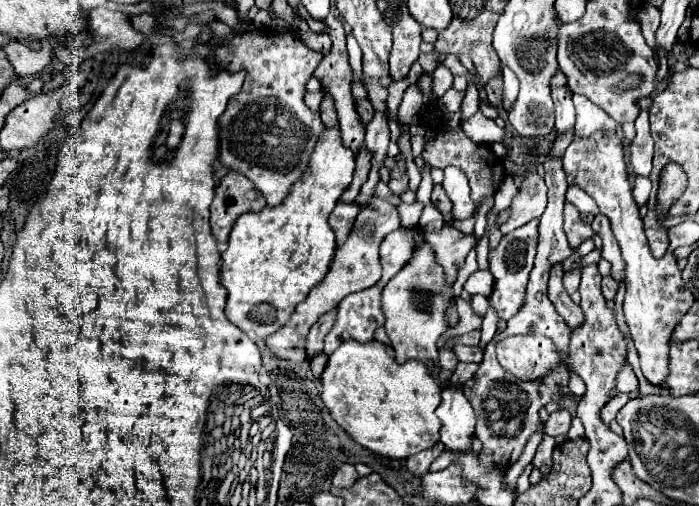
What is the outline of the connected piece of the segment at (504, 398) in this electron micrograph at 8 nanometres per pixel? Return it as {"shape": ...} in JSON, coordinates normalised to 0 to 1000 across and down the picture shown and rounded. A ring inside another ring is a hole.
{"shape":[[[704,670],[692,686],[687,729],[672,753],[661,761],[661,773],[681,816],[681,864],[690,872],[690,891],[684,899],[687,919],[692,919],[692,927],[724,931],[741,911],[755,868],[764,856],[775,856],[778,836],[773,832],[770,812],[773,804],[787,796],[790,785],[798,785],[798,761],[813,757],[813,733],[807,729],[807,721],[801,721],[801,729],[778,741],[770,753],[744,753],[741,745],[732,745],[727,733],[721,733],[718,721],[712,721],[707,686],[710,678]]]}

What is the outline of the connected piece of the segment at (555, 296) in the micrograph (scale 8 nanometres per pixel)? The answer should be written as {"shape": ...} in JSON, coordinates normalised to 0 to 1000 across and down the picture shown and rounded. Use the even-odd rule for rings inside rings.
{"shape":[[[795,520],[787,536],[787,559],[784,559],[784,583],[795,607],[795,615],[807,626],[807,634],[824,650],[824,642],[830,642],[830,634],[835,634],[835,619],[830,615],[830,603],[824,603],[815,583],[810,583],[807,567],[804,567],[804,520]]]}

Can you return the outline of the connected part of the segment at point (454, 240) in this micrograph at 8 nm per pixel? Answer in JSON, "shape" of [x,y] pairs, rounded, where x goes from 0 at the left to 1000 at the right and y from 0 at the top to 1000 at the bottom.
{"shape":[[[635,445],[632,457],[627,457],[627,460],[604,460],[601,457],[601,464],[618,480],[621,496],[627,500],[629,524],[638,536],[641,555],[652,551],[652,540],[664,524],[667,504],[684,484],[684,472],[678,460],[664,464],[661,457],[649,453],[647,445]]]}

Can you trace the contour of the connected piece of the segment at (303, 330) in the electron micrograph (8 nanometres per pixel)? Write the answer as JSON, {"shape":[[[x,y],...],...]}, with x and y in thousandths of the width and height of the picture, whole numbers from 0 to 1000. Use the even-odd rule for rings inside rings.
{"shape":[[[538,389],[538,397],[532,393],[512,421],[509,441],[504,449],[504,460],[495,472],[495,480],[481,496],[481,504],[475,512],[475,524],[472,524],[472,536],[466,540],[464,555],[443,575],[438,595],[423,603],[415,634],[403,650],[398,650],[389,666],[381,670],[381,694],[386,702],[398,706],[398,709],[409,709],[409,713],[418,713],[418,717],[438,713],[438,706],[435,706],[435,674],[438,670],[432,670],[432,666],[438,666],[443,646],[455,634],[455,626],[464,623],[469,611],[481,607],[486,591],[492,591],[501,579],[526,571],[544,551],[546,528],[544,528],[544,512],[541,512],[541,484],[555,460],[561,460],[569,449],[572,449],[569,413],[564,405],[558,405],[555,397],[549,397],[549,393],[541,393],[541,389]]]}

